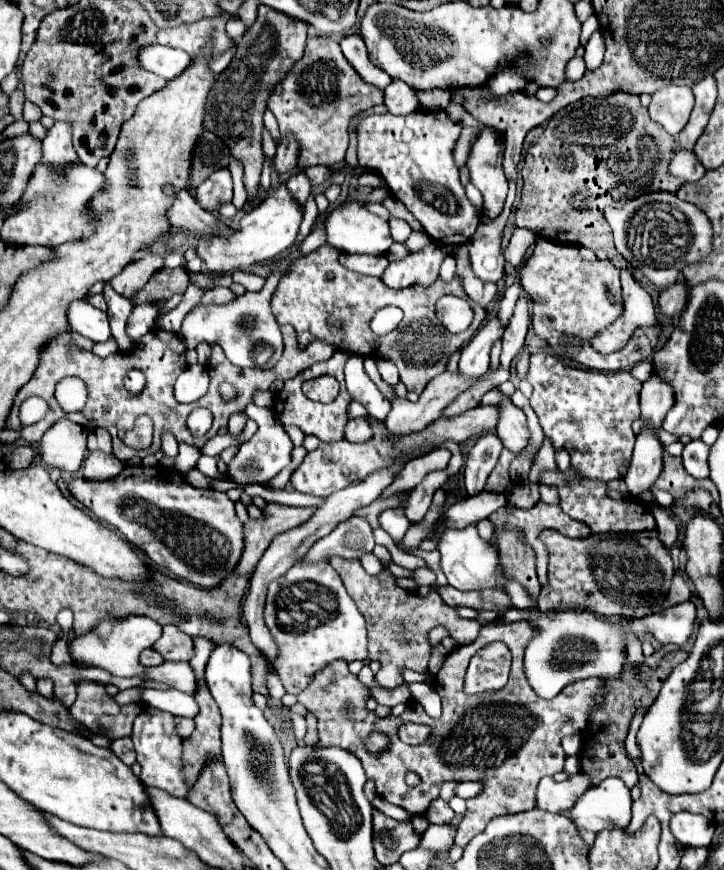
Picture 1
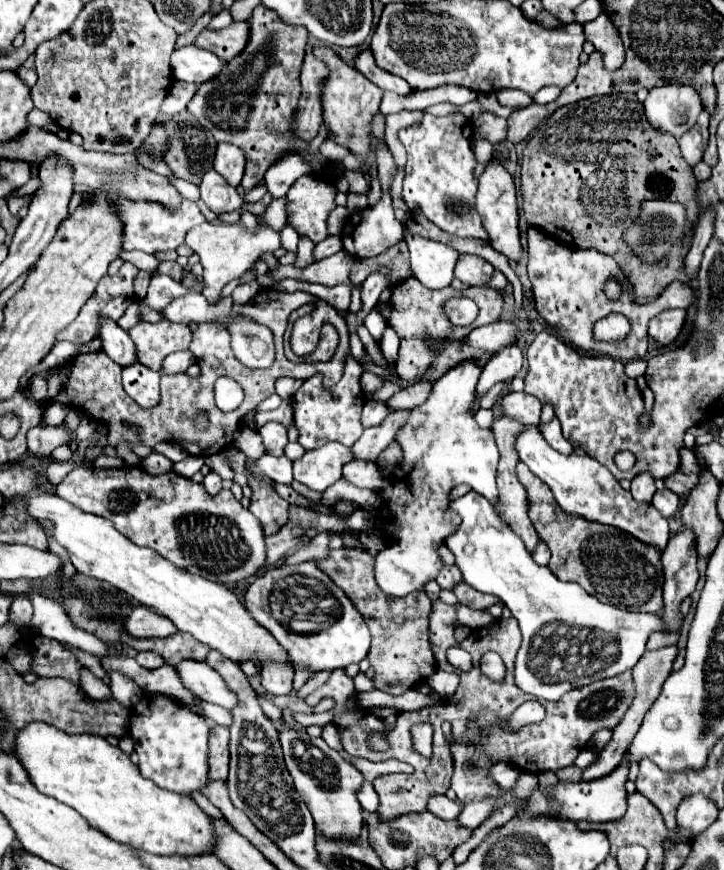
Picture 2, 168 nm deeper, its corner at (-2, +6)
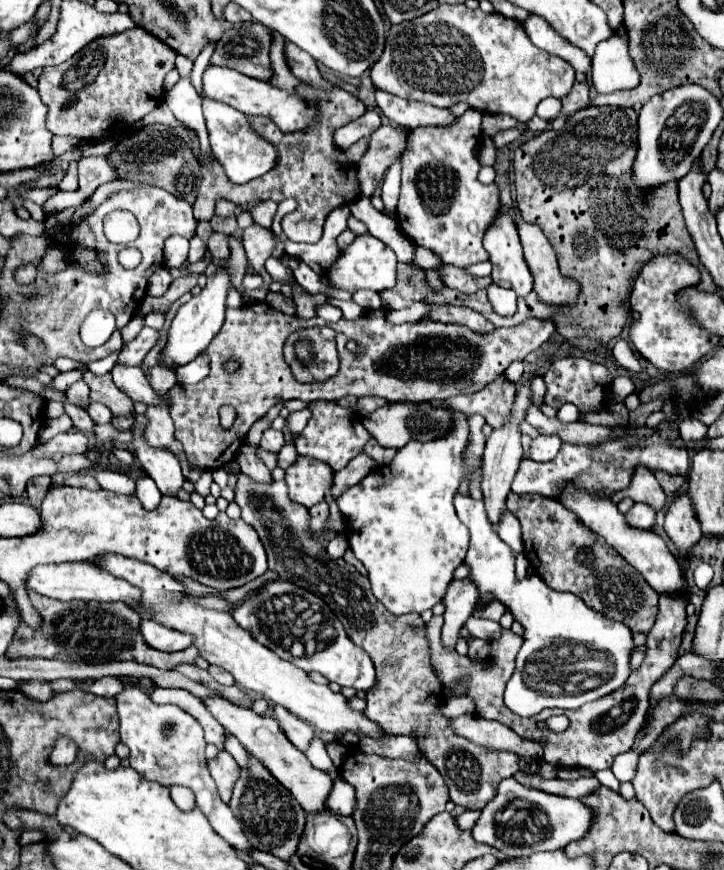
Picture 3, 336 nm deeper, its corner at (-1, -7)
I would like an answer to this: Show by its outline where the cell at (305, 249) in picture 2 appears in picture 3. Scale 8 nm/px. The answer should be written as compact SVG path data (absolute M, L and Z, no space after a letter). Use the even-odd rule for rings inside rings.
M294 284L294 288L292 288L292 292L294 292L294 298L296 298L296 306L298 306L298 316L302 316L302 318L312 318L312 316L316 316L316 306L318 306L318 302L316 302L316 296L312 296L312 294L308 294L300 284Z

